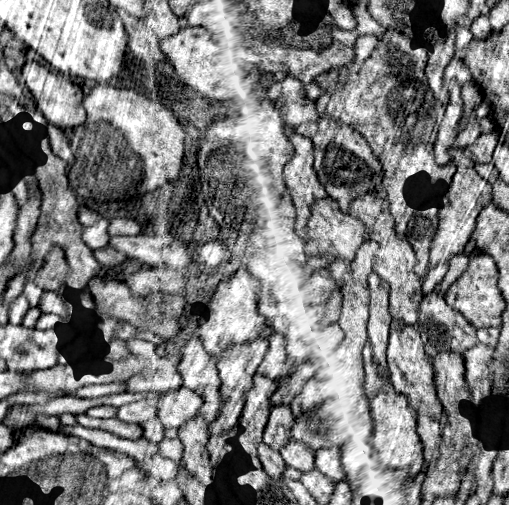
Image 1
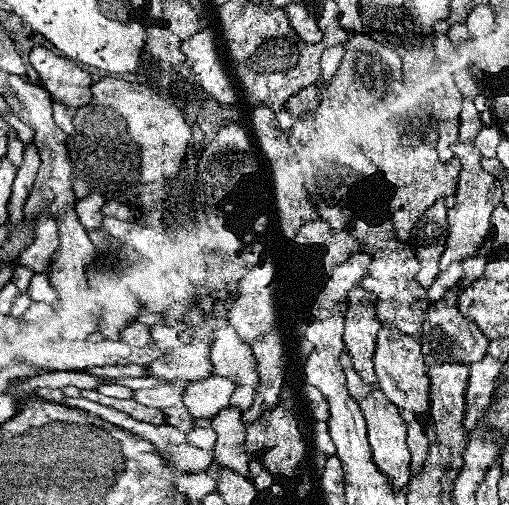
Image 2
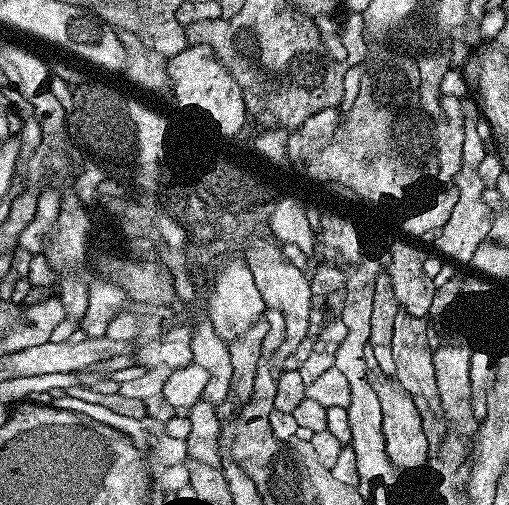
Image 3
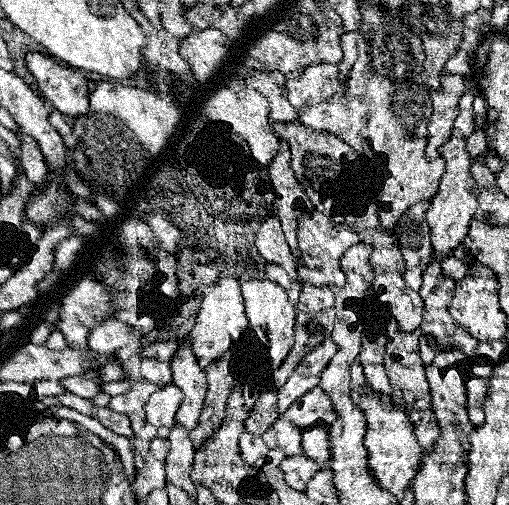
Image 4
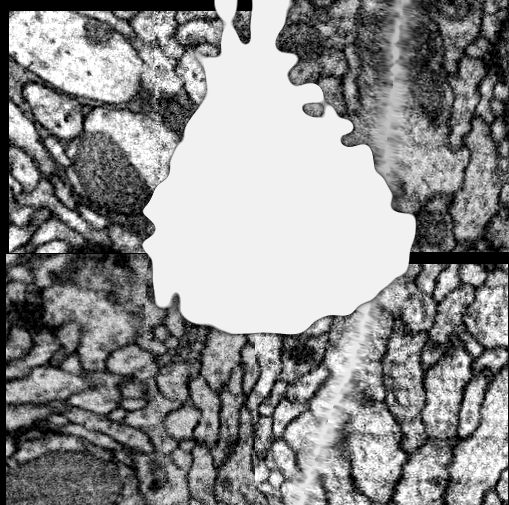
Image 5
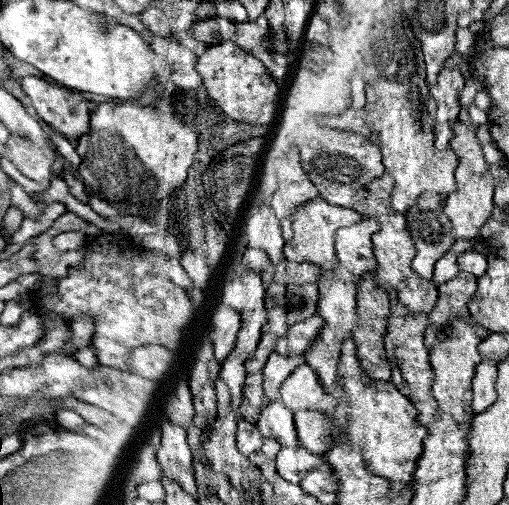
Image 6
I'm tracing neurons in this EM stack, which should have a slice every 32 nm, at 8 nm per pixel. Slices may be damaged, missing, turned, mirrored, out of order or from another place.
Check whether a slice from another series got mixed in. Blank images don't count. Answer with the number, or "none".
none

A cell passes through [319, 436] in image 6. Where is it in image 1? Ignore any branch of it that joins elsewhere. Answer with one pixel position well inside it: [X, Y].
[327, 459]

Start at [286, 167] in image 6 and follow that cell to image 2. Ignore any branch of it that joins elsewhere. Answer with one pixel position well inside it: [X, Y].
[294, 211]

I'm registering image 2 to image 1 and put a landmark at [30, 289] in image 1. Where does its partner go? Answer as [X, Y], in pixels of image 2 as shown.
[20, 272]

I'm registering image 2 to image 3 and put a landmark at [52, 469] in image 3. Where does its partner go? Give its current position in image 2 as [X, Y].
[62, 464]

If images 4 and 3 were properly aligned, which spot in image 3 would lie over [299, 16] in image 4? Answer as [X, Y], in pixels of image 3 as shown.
[315, 60]

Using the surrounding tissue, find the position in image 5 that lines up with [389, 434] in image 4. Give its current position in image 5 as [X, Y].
[374, 439]

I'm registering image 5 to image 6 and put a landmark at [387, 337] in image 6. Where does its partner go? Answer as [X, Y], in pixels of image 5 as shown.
[387, 358]

